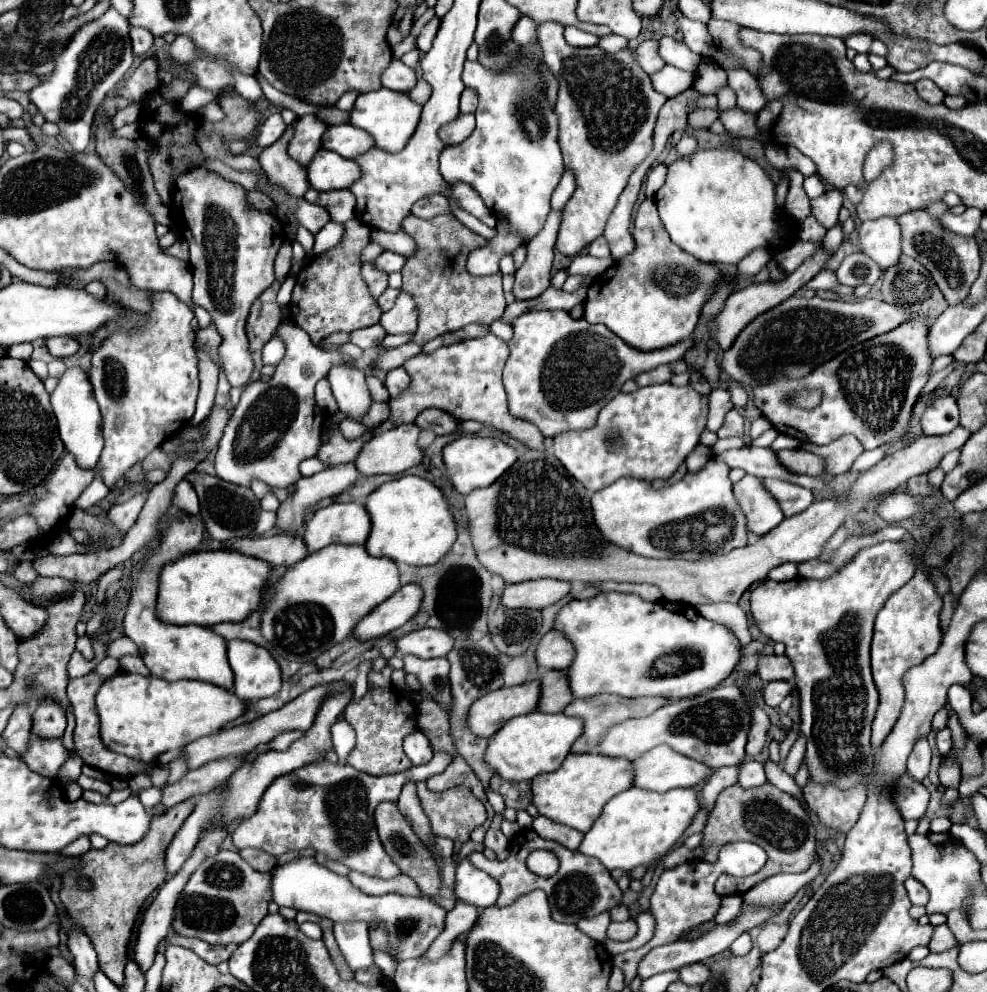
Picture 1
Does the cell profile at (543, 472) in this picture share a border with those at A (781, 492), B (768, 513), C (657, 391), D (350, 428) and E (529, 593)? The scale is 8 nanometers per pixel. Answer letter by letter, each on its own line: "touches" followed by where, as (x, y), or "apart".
A: touches (800, 512)
B: touches (772, 528)
C: touches (569, 472)
D: apart
E: touches (542, 578)

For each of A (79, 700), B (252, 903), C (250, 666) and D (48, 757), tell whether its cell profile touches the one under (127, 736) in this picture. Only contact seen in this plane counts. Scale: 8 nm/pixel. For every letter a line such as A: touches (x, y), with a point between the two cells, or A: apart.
A: touches (103, 741)
B: apart
C: touches (239, 697)
D: apart

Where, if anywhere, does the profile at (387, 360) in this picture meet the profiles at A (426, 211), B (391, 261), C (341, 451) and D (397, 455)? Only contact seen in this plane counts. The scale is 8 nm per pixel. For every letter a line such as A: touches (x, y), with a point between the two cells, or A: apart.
A: apart
B: apart
C: apart
D: apart

